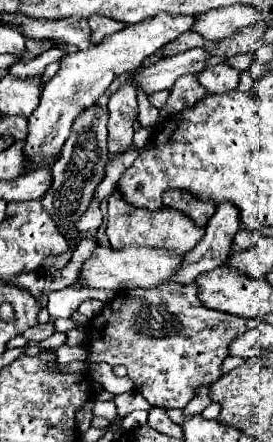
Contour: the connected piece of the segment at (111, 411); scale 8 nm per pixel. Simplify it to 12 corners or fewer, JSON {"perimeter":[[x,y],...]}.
{"perimeter":[[97,400],[93,406],[95,416],[107,420],[117,418],[115,402]]}

